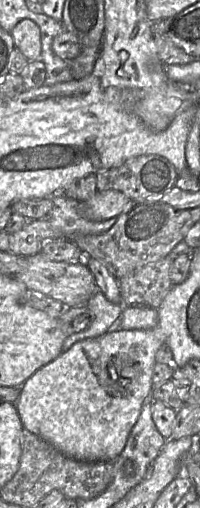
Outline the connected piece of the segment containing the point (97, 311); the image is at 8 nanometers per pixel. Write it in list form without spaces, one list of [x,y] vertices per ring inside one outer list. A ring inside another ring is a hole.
[[[100,289],[88,300],[87,306],[93,314],[92,323],[86,329],[68,336],[63,343],[63,352],[78,341],[105,334],[124,309],[121,303],[109,301]]]

